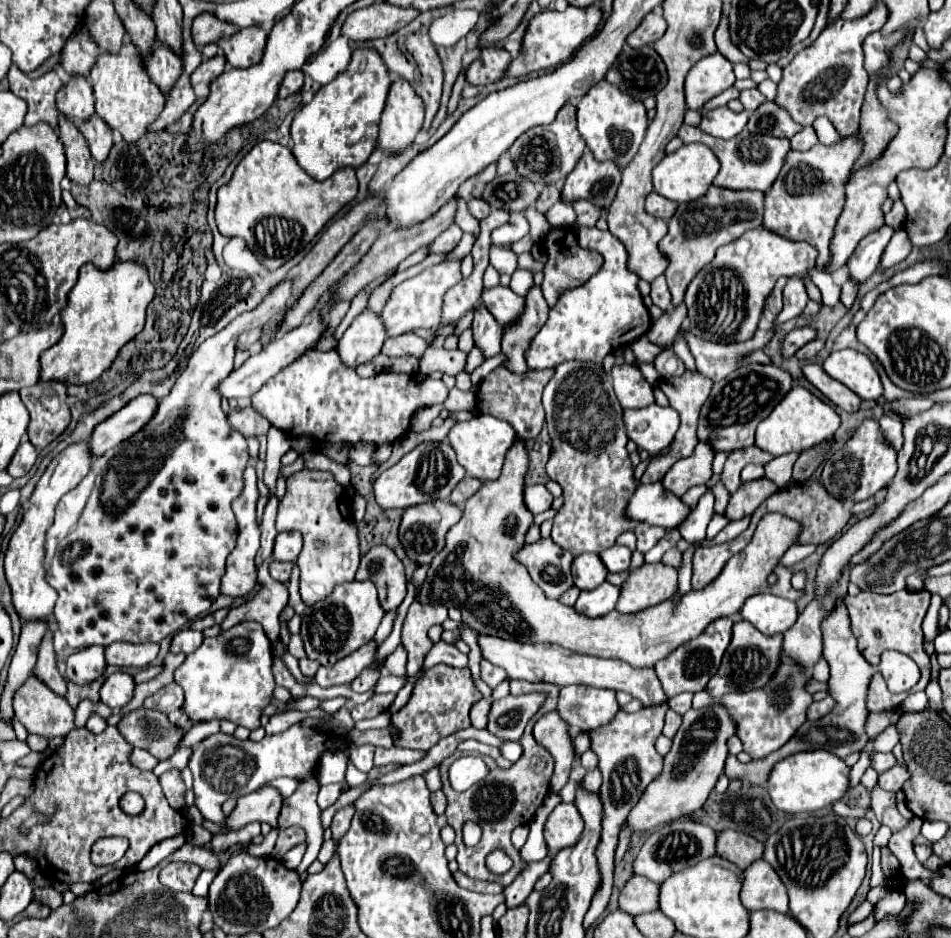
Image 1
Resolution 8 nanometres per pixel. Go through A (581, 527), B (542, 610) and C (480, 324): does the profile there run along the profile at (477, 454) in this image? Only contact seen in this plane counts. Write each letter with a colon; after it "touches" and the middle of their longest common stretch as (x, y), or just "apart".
A: apart
B: touches (502, 464)
C: apart

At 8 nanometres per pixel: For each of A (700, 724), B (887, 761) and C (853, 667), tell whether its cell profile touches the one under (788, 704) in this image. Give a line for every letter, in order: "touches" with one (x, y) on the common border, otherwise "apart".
A: touches (730, 715)
B: apart
C: touches (782, 746)

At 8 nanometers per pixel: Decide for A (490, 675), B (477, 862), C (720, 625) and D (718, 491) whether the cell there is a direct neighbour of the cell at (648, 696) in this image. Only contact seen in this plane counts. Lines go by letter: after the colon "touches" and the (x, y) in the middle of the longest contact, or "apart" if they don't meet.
A: touches (496, 666)
B: touches (535, 682)
C: touches (660, 683)
D: apart

